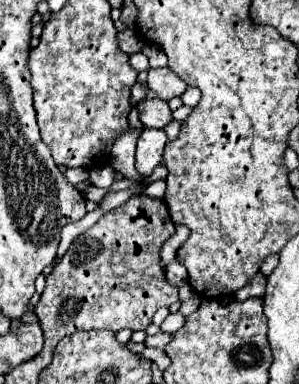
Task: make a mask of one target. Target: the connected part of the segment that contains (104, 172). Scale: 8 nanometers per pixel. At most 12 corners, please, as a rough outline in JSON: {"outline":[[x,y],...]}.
{"outline":[[110,165],[91,168],[90,182],[109,188],[114,182]]}

